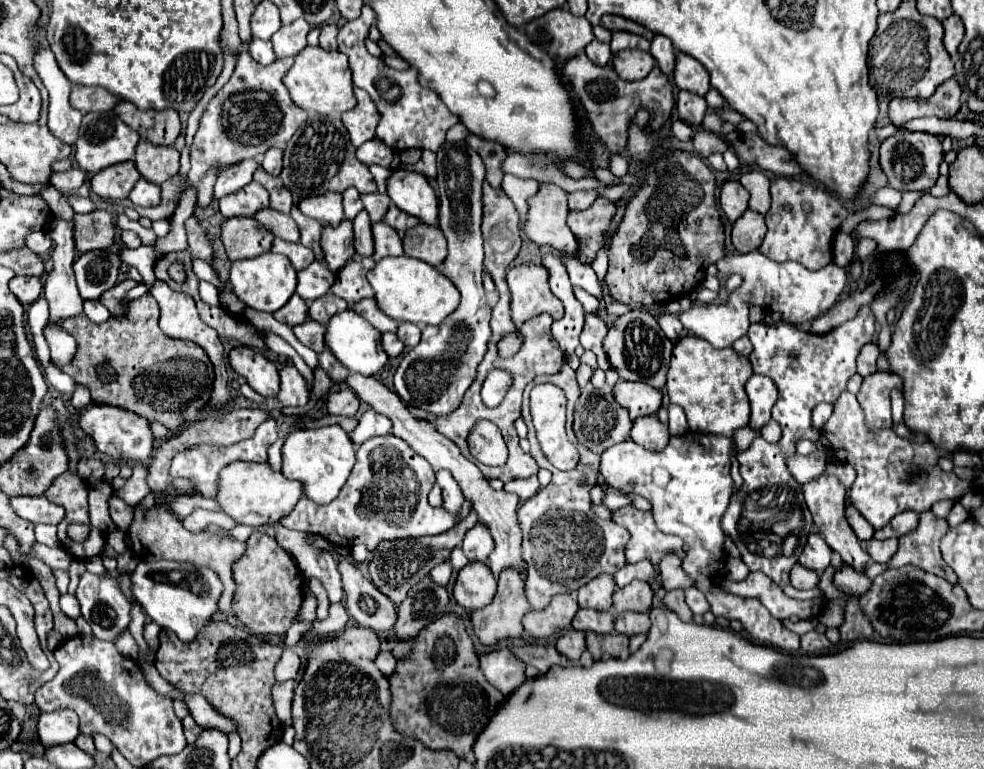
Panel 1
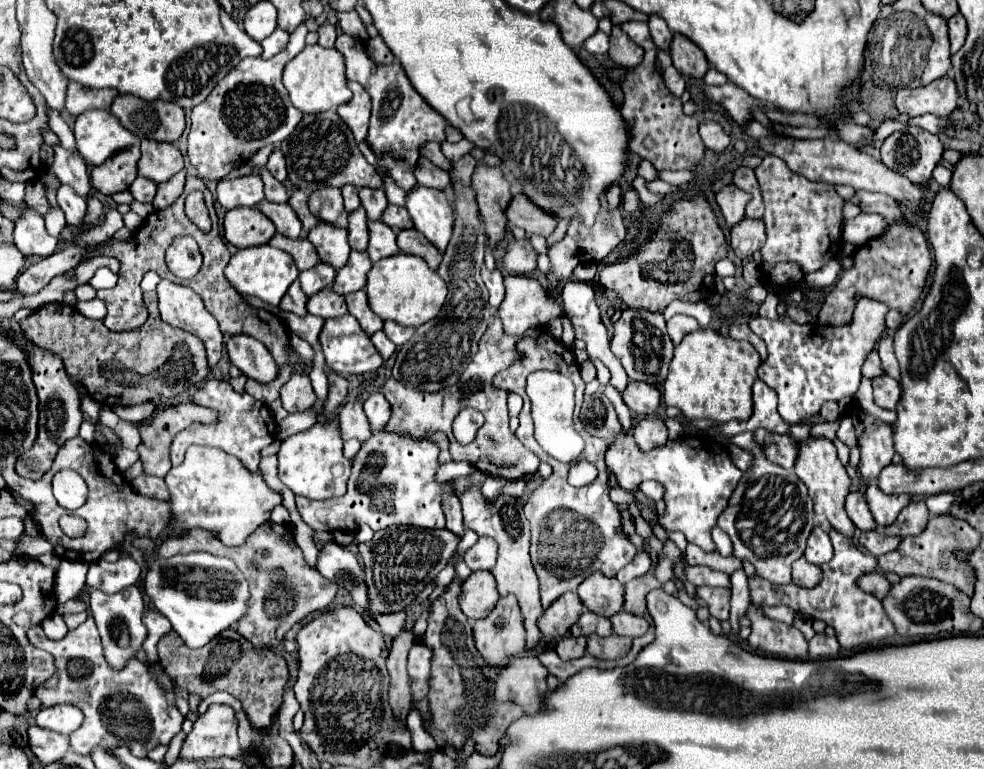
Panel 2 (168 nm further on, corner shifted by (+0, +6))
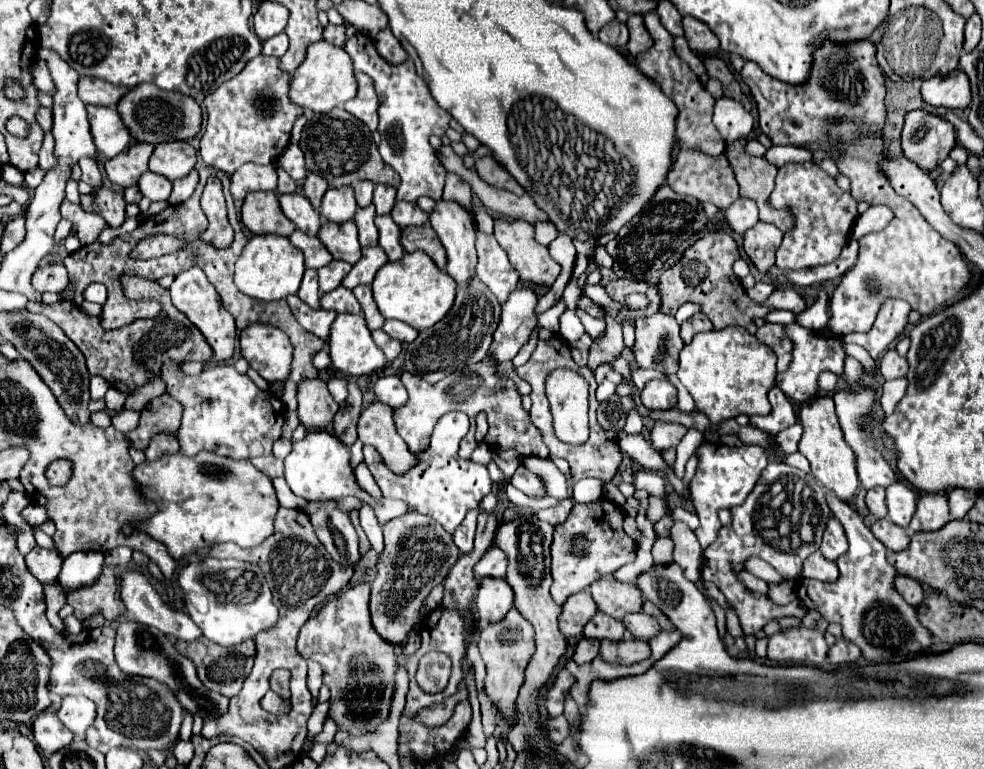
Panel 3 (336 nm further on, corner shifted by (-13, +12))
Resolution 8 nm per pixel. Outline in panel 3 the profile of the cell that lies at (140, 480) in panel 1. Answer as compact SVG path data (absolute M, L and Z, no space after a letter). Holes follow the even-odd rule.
M109 388L107 394L105 394L107 408L109 408L111 412L119 412L119 410L123 408L123 404L125 404L125 398L127 398L125 392L121 392L121 390L117 390L117 388Z

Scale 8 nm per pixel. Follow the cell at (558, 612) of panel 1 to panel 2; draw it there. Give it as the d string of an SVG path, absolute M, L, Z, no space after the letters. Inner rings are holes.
M566 592L558 600L554 600L550 608L544 610L544 614L538 618L538 628L546 638L566 636L582 610L584 604L580 602L580 598L574 592Z

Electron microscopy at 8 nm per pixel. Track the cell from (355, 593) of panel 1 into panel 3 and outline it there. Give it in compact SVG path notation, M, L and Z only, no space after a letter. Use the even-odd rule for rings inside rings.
M333 500L327 502L309 502L307 516L319 536L321 544L327 548L331 558L339 564L357 564L359 562L359 542L357 532L349 520L349 512L339 510Z

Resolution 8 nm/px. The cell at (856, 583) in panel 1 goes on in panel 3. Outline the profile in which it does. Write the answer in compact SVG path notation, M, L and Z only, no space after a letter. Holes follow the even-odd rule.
M897 576L895 588L911 606L919 608L923 604L923 586L917 580L911 580L907 576Z

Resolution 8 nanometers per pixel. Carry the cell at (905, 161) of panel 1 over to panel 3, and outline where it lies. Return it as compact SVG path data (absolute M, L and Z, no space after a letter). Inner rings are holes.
M913 110L905 116L901 146L911 162L931 172L955 146L953 124L925 110Z

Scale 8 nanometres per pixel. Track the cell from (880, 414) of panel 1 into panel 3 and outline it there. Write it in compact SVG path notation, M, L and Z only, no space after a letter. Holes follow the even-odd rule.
M895 378L895 380L887 380L887 382L883 384L881 408L883 408L885 416L889 416L889 414L895 410L897 402L903 398L905 390L907 390L907 378Z

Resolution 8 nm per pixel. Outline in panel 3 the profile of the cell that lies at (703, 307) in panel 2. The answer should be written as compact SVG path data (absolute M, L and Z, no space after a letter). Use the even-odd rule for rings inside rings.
M687 302L687 304L683 304L679 310L677 310L677 314L675 314L675 320L681 324L687 320L687 318L691 318L693 314L697 314L699 312L699 304L691 304L691 302Z

